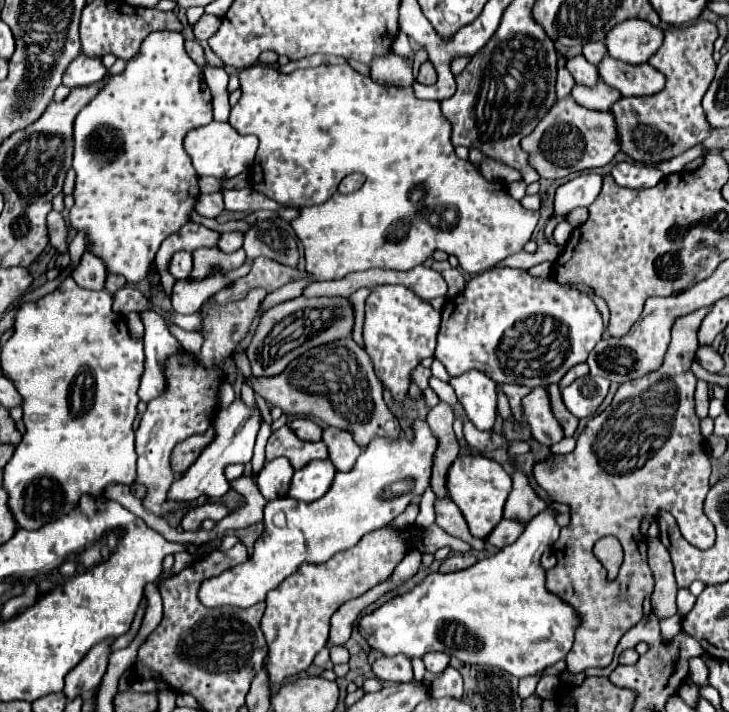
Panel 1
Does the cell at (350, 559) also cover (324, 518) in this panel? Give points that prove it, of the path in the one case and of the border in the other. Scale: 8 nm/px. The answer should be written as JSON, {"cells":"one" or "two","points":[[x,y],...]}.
{"cells":"two","points":[[275,589],[286,578],[296,574],[300,566],[304,564],[325,564],[337,553],[351,549],[368,532],[373,532],[387,526]]}

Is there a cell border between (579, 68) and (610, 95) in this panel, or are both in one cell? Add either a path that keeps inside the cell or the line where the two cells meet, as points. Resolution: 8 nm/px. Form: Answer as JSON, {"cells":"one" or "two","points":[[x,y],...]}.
{"cells":"two","points":[[576,84],[579,84],[580,86],[592,87],[595,86],[601,79]]}

